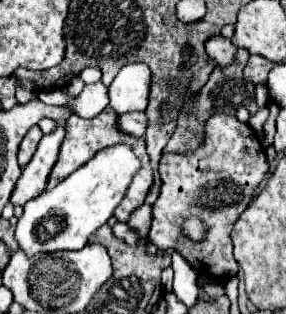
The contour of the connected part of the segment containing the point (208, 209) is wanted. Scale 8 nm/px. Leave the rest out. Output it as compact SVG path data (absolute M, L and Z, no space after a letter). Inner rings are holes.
M216 114L206 122L204 130L204 144L196 152L162 156L162 186L160 196L152 206L152 228L148 240L158 244L160 250L176 248L192 268L198 268L198 274L232 278L238 272L238 262L232 256L230 244L224 240L230 240L230 232L234 230L238 216L250 204L258 184L270 170L270 164L254 130L242 124L236 116ZM190 216L198 216L206 222L206 240L190 242L188 236L184 236L182 224Z

